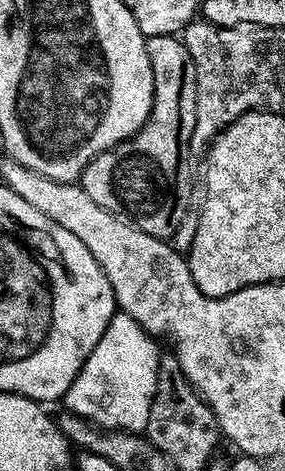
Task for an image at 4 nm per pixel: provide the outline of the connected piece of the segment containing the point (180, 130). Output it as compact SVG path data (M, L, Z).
M172 34L145 39L147 56L151 60L153 73L153 107L149 119L145 121L143 128L139 128L139 132L132 134L126 142L112 146L110 150L91 160L91 164L87 164L79 179L83 192L87 192L87 196L91 196L95 204L99 204L99 208L107 208L107 212L127 219L143 232L147 232L147 236L166 240L172 239L179 228L187 212L190 195L195 190L193 187L195 174L189 170L191 161L189 145L192 133L195 132L195 88L199 66L195 61L195 54L193 58L192 52L180 42L181 40L180 37Z

